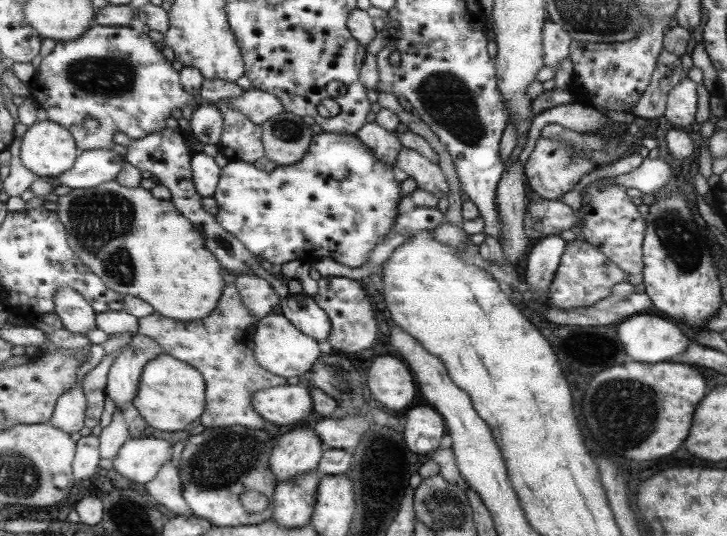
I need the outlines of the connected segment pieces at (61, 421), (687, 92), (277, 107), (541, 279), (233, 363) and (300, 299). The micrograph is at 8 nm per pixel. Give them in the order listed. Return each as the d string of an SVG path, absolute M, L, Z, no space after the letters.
M81 383L60 398L51 424L78 437L78 432L86 428L86 411L86 390Z
M687 77L676 84L669 93L667 108L663 116L675 129L687 128L696 121L698 101L696 84Z
M252 88L240 97L226 98L226 100L227 106L239 110L258 126L285 111L285 106L274 93L263 92L261 89Z
M560 235L540 239L528 254L526 262L526 284L534 292L528 300L538 301L538 296L548 294L548 286L552 282L564 254L567 241Z
M230 282L210 316L186 322L154 312L139 319L136 334L152 338L164 349L164 353L193 365L206 379L206 410L201 420L205 428L246 426L262 430L266 421L254 412L254 393L286 384L287 378L267 372L254 358L252 350L248 350L246 336L254 324L254 314L246 308L235 282Z
M303 293L288 294L280 299L277 309L306 336L314 337L320 344L326 343L332 323L328 314L314 301L314 296Z

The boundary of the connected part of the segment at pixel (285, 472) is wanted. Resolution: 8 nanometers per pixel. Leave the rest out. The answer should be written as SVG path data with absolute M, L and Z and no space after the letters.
M313 421L286 430L290 432L278 440L270 457L270 468L278 482L286 482L294 476L317 470L316 466L326 449L314 430Z

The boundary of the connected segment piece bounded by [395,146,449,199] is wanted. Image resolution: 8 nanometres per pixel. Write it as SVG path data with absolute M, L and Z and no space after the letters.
M403 146L395 166L414 179L418 189L432 192L439 199L449 196L449 184L442 169L417 151Z

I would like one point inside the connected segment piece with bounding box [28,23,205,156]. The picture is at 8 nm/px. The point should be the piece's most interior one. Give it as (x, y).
(116, 75)

